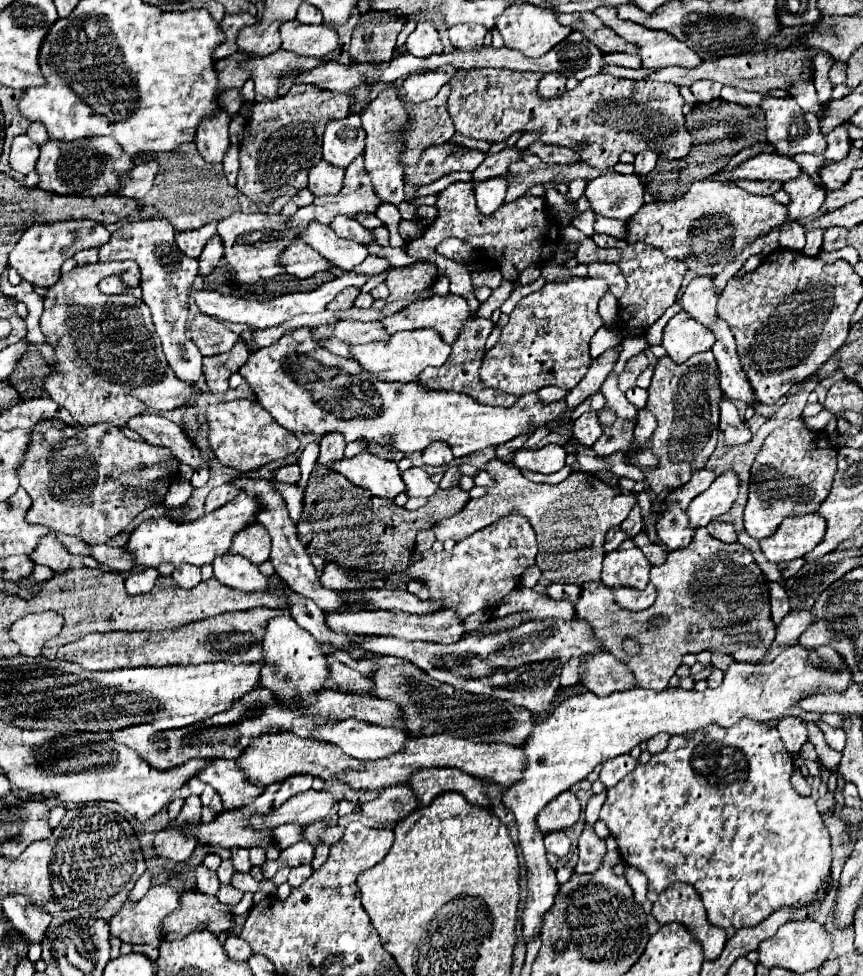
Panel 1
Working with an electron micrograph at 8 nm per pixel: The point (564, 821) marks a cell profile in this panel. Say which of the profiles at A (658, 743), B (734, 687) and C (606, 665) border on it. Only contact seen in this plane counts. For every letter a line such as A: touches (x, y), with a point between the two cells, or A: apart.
A: apart
B: touches (542, 808)
C: apart

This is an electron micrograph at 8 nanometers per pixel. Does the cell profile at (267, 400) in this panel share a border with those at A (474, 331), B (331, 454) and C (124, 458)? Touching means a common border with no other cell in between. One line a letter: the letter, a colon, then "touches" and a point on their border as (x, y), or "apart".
A: touches (466, 395)
B: touches (337, 434)
C: apart

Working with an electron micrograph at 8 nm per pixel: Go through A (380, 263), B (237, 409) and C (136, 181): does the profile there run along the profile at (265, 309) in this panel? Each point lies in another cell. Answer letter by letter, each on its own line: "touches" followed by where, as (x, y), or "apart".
A: touches (361, 273)
B: apart
C: apart

